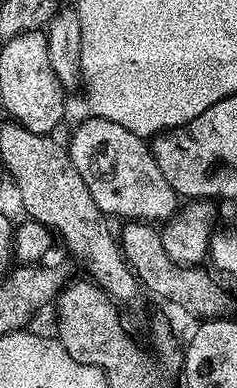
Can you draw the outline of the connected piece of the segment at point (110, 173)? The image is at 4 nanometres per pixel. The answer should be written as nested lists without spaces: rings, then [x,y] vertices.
[[[102,116],[87,118],[75,127],[68,139],[68,151],[72,158],[72,166],[76,166],[76,174],[84,178],[84,186],[88,186],[88,194],[92,194],[92,202],[107,216],[123,216],[123,221],[140,220],[143,222],[165,222],[178,211],[180,197],[174,191],[168,178],[160,174],[160,166],[156,166],[151,145],[132,130],[124,130],[117,122],[108,122]]]

